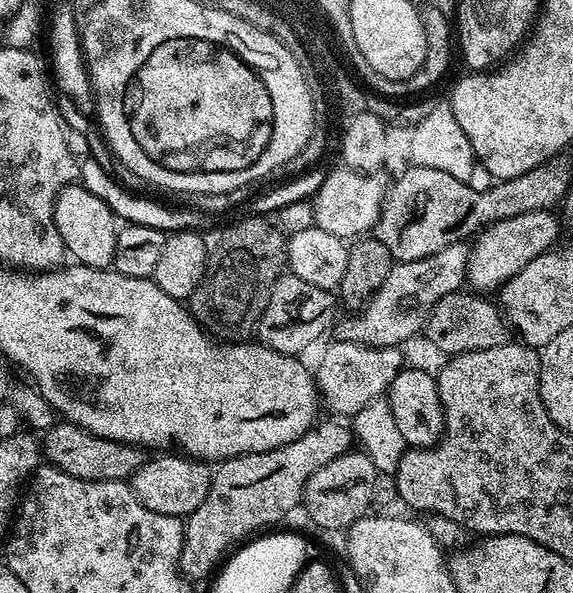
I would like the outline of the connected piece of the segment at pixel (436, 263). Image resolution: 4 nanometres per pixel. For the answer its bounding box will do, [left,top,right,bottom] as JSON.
[338,243,468,348]

